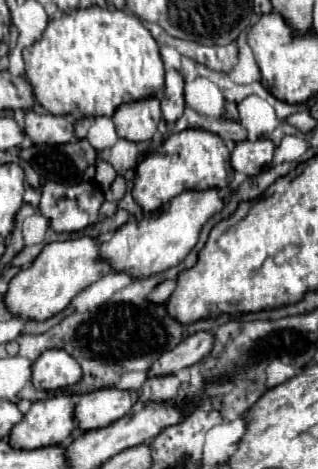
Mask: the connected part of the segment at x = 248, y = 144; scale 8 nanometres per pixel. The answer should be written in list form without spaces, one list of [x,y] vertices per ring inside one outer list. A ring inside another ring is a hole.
[[[259,138],[255,142],[243,140],[237,142],[231,154],[231,166],[235,172],[243,172],[245,176],[257,176],[267,164],[271,164],[275,154],[275,144],[269,138]]]

